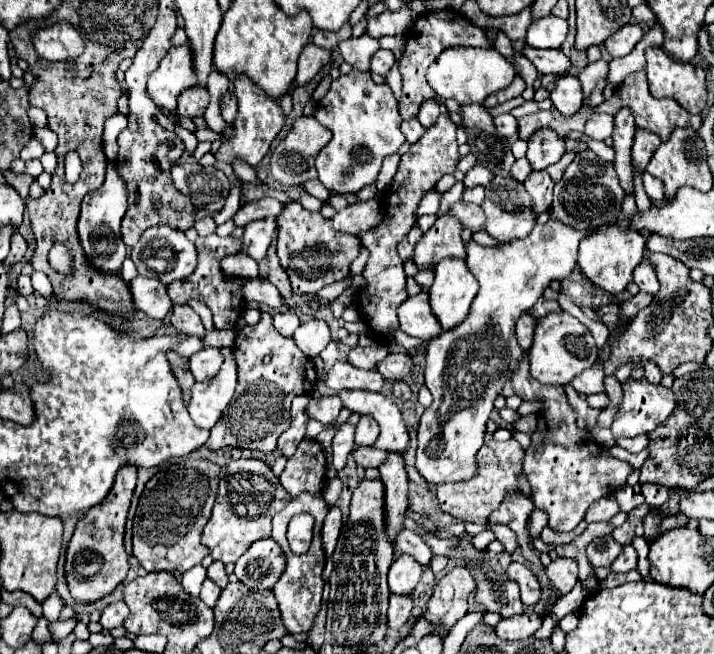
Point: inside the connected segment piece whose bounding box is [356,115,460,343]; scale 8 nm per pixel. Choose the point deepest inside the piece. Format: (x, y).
(436, 154)

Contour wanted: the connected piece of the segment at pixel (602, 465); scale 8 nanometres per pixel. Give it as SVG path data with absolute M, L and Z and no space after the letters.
M524 353L520 359L510 381L514 395L522 397L522 401L542 403L538 411L538 429L544 429L546 439L532 439L524 459L524 473L534 495L532 501L538 509L548 513L548 525L554 531L572 531L584 519L590 503L614 493L626 483L632 467L614 459L604 447L594 443L594 439L590 439L588 433L576 425L576 411L570 407L564 387L546 387L532 379L528 371L528 353Z

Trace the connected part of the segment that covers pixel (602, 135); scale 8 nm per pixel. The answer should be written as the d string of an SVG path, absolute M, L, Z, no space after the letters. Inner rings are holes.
M592 115L586 121L584 135L590 137L590 139L604 141L604 139L608 139L612 135L612 129L614 129L614 117L612 115Z

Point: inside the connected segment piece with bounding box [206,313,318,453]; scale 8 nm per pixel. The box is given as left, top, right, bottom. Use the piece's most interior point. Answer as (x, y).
(260, 411)

